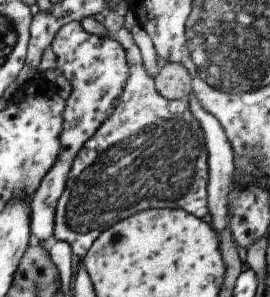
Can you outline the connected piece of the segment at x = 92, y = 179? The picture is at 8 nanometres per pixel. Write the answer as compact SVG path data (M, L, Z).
M121 26L115 37L127 54L129 80L113 114L97 128L73 160L55 212L53 240L67 242L72 253L81 258L89 252L100 232L145 209L183 209L199 220L209 219L208 150L203 128L189 110L188 98L170 101L157 92L154 78L144 69L144 51L138 31Z

